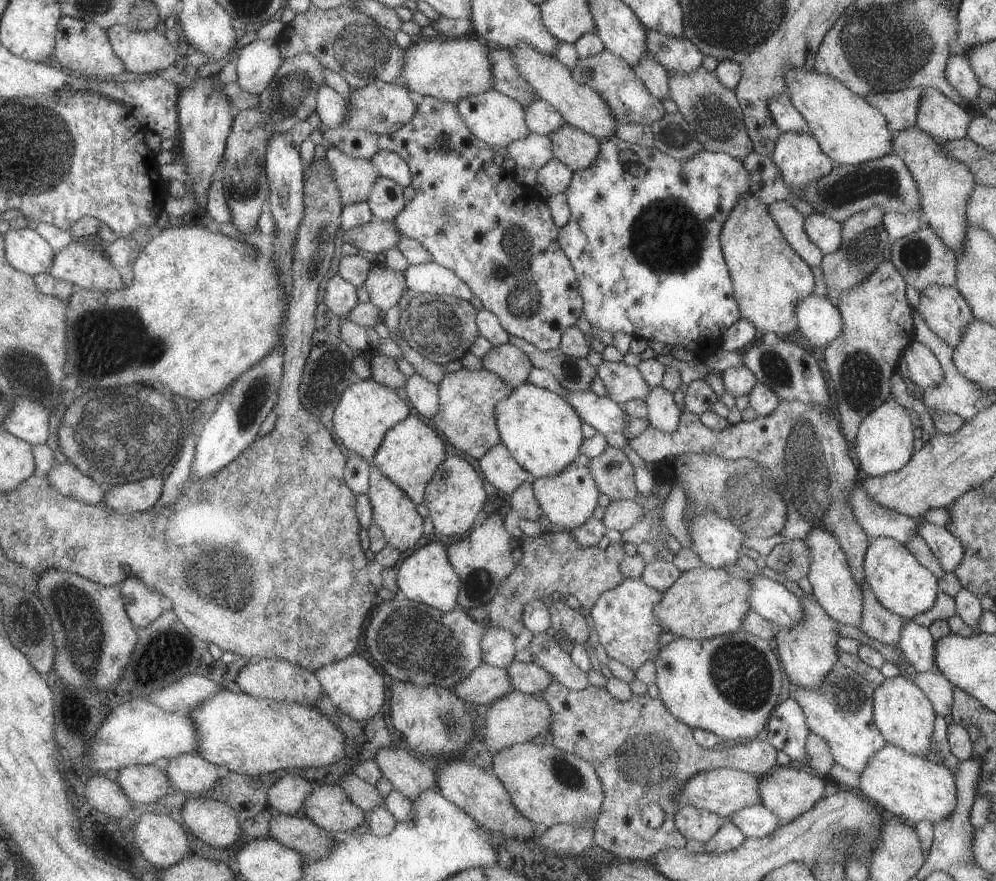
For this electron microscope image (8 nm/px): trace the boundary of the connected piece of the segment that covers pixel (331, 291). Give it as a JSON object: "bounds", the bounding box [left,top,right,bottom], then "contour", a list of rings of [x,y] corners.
{"bounds":[324,272,359,318],"contour":[[[339,272],[328,281],[324,301],[337,316],[345,318],[346,314],[359,304],[355,287]]]}

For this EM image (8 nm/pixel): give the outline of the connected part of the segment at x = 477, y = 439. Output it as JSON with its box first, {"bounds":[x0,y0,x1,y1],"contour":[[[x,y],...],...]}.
{"bounds":[432,368,512,461],"contour":[[[461,368],[454,373],[447,373],[438,385],[440,409],[432,418],[433,424],[453,447],[468,453],[478,461],[489,448],[500,442],[495,406],[500,400],[506,399],[512,389],[496,373],[483,368],[480,371]]]}

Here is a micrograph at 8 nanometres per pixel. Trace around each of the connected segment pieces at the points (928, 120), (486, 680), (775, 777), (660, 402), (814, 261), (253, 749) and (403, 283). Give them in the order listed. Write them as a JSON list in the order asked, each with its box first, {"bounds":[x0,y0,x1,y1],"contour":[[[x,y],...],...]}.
[{"bounds":[916,87,972,139],"contour":[[[923,87],[917,101],[916,124],[934,139],[965,139],[972,117],[936,88]]]},{"bounds":[454,663,512,709],"contour":[[[481,663],[470,675],[454,686],[457,693],[469,706],[481,709],[508,695],[512,683],[506,668],[492,667]]]},{"bounds":[757,764,831,822],"contour":[[[777,764],[770,772],[757,778],[760,803],[772,812],[780,822],[788,822],[809,810],[821,797],[831,791],[822,776],[795,764]]]},{"bounds":[644,385,682,433],"contour":[[[657,385],[650,389],[644,401],[646,419],[653,428],[668,433],[677,428],[682,410],[673,401],[672,392]]]},{"bounds":[765,201,823,268],"contour":[[[776,201],[765,207],[793,252],[809,268],[820,266],[823,254],[806,235],[801,213],[786,201]]]},{"bounds":[189,689,345,777],"contour":[[[223,689],[202,703],[199,703],[199,706],[193,709],[189,716],[195,723],[199,733],[198,749],[196,752],[204,756],[209,762],[216,764],[219,768],[227,767],[230,771],[239,773],[240,775],[246,774],[257,777],[278,770],[286,770],[289,772],[295,771],[297,768],[321,768],[321,766],[327,766],[327,764],[333,764],[333,762],[336,763],[337,760],[341,760],[341,758],[345,756],[345,738],[343,738],[343,732],[335,726],[332,720],[329,720],[327,715],[323,714],[323,712],[320,713],[310,705],[302,705],[298,702],[279,702],[273,699],[258,699],[243,690],[240,692],[231,692],[231,690]]]},{"bounds":[363,264,409,312],"contour":[[[375,264],[372,266],[369,278],[365,281],[363,287],[369,294],[369,300],[384,312],[397,306],[399,304],[399,298],[403,296],[405,289],[409,289],[404,271],[393,271]]]}]

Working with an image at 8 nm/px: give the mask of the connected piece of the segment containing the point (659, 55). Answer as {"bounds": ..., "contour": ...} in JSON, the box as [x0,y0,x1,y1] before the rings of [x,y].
{"bounds":[645,29,702,73],"contour":[[[645,29],[647,52],[669,72],[688,73],[701,64],[702,52],[685,37],[664,35],[651,29]]]}

